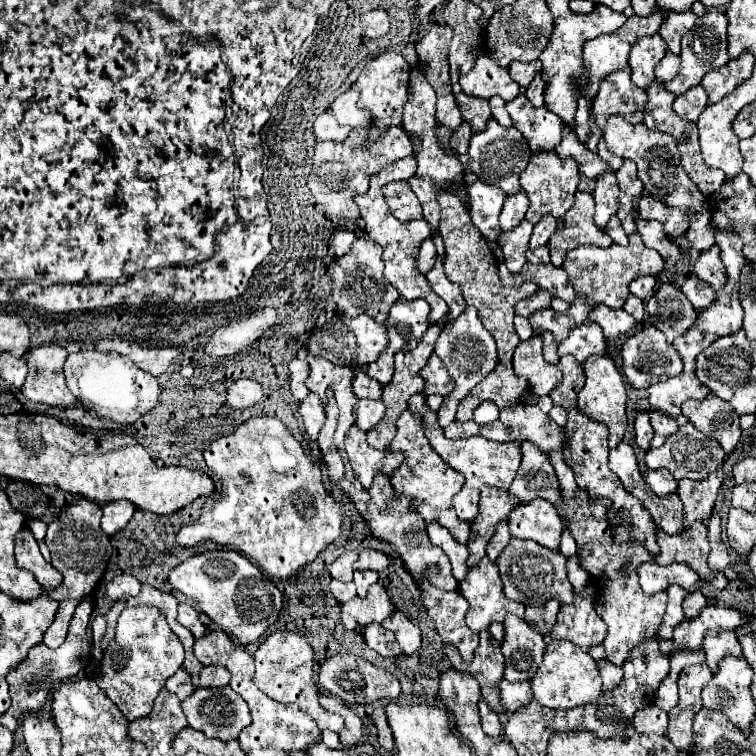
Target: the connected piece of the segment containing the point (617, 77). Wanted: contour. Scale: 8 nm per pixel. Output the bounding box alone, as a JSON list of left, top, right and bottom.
[592,68,646,130]

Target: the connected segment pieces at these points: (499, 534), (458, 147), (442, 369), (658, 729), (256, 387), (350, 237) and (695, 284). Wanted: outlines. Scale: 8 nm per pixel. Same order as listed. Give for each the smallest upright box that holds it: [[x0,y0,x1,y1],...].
[[486,522,510,562],[450,122,472,156],[420,354,452,396],[632,704,668,734],[228,380,262,410],[334,230,356,256],[682,276,716,310]]

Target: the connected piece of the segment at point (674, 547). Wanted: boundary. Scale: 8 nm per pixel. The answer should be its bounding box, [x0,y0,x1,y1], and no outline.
[656,522,728,590]

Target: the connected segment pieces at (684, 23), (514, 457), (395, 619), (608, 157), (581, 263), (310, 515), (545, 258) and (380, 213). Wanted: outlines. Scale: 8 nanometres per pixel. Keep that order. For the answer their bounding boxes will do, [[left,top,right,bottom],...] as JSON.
[[658,12,698,54],[408,394,520,520],[382,610,422,654],[598,138,624,170],[564,234,664,318],[176,416,342,580],[526,246,550,264],[356,156,448,324]]

